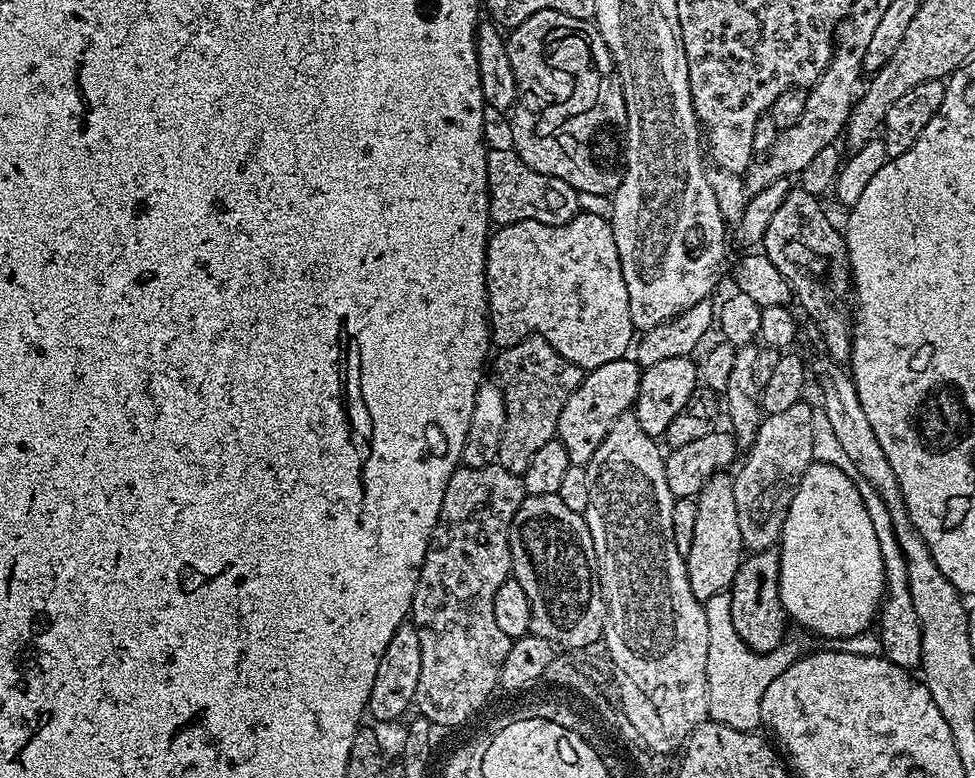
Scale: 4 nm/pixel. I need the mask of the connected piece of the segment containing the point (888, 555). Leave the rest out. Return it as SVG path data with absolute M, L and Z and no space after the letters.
M822 410L812 413L812 459L821 464L838 466L842 474L855 478L858 494L862 494L862 502L866 506L866 514L870 514L870 522L874 525L874 534L878 537L878 546L882 546L882 562L884 563L884 598L878 613L878 628L880 624L880 644L885 660L896 664L899 668L915 669L922 654L922 629L916 617L914 602L910 594L908 581L908 563L902 554L902 546L898 546L896 530L897 521L892 521L892 512L884 501L884 496L871 484L867 475L861 474L858 465L851 460L838 442L826 414Z

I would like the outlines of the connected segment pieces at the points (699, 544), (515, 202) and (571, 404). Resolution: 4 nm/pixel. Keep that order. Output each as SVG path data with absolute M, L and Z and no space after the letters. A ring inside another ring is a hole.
M719 471L708 480L697 499L696 524L690 553L685 557L690 588L701 603L720 592L727 591L734 574L744 557L741 530L738 527L738 512L735 505L733 477Z
M489 147L486 162L488 175L488 215L496 226L514 222L542 222L550 226L562 226L580 213L580 193L570 182L554 178L526 166L511 147Z
M632 358L606 362L606 366L591 369L574 394L570 394L566 406L562 406L555 439L566 446L572 464L588 465L590 458L594 458L594 450L602 446L602 438L606 438L610 426L614 426L623 412L633 411L640 389L641 371L640 365Z

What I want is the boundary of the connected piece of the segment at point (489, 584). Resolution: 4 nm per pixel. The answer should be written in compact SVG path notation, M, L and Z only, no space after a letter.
M499 462L477 468L458 467L454 470L454 474L446 486L446 494L442 498L442 510L438 514L438 522L434 526L426 550L426 558L422 562L422 570L418 578L418 586L414 590L410 613L411 623L415 624L418 630L418 642L422 642L422 674L418 674L418 690L416 691L414 708L430 724L437 724L447 730L453 730L457 727L457 721L471 721L475 712L491 698L492 691L497 691L502 666L506 662L506 654L510 654L513 640L499 628L498 621L494 618L494 594L498 594L498 586L502 586L502 582L506 582L512 576L512 555L508 541L510 522L514 518L518 506L522 506L525 495L523 479L517 473L503 468Z

